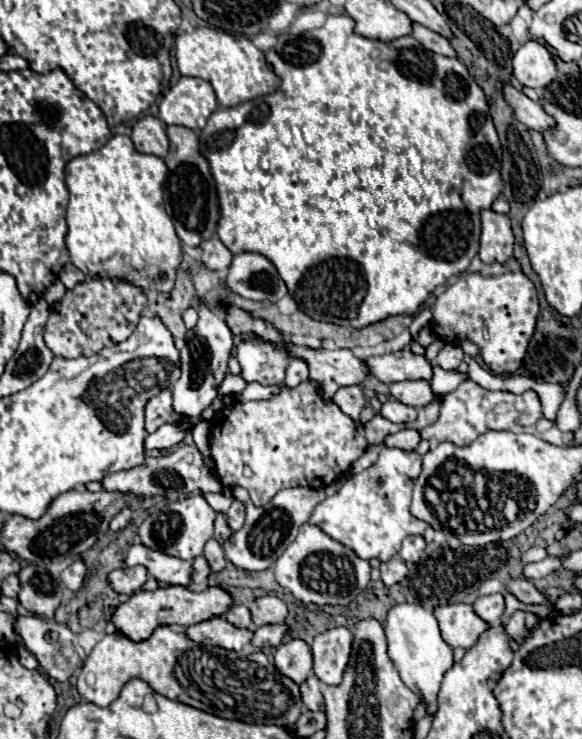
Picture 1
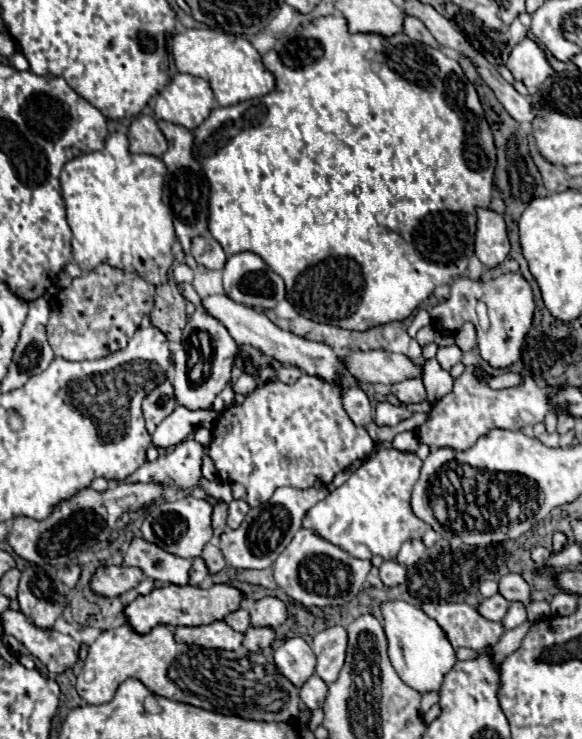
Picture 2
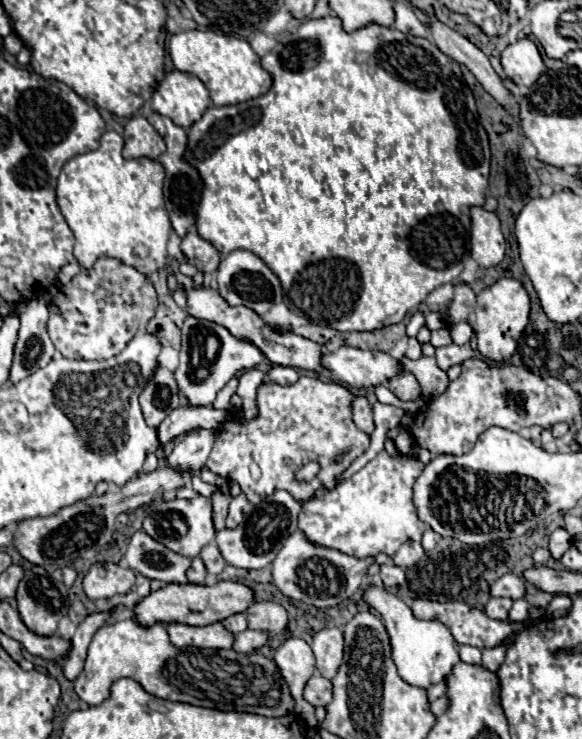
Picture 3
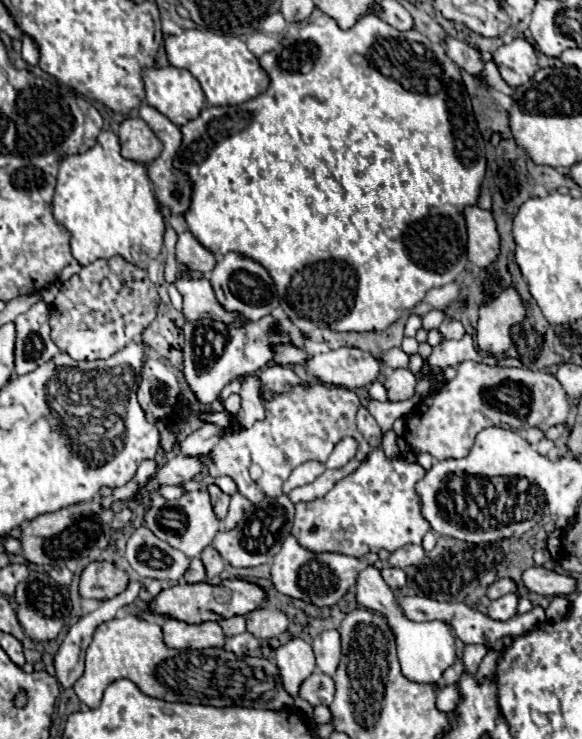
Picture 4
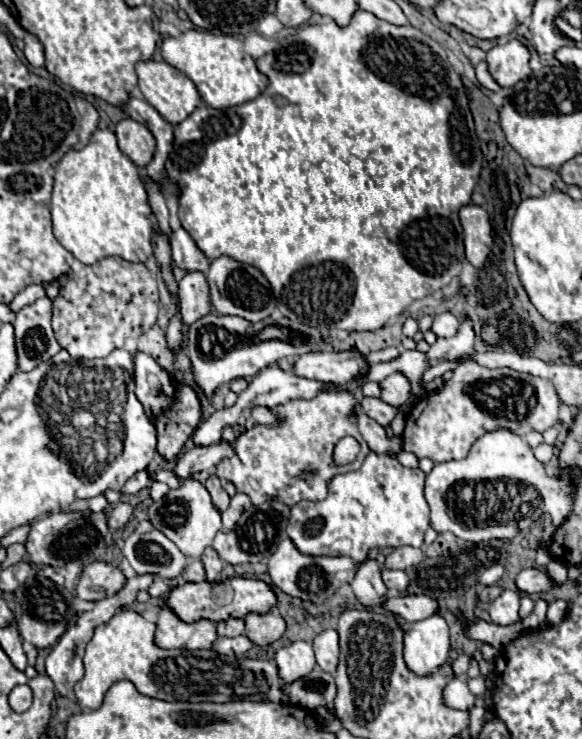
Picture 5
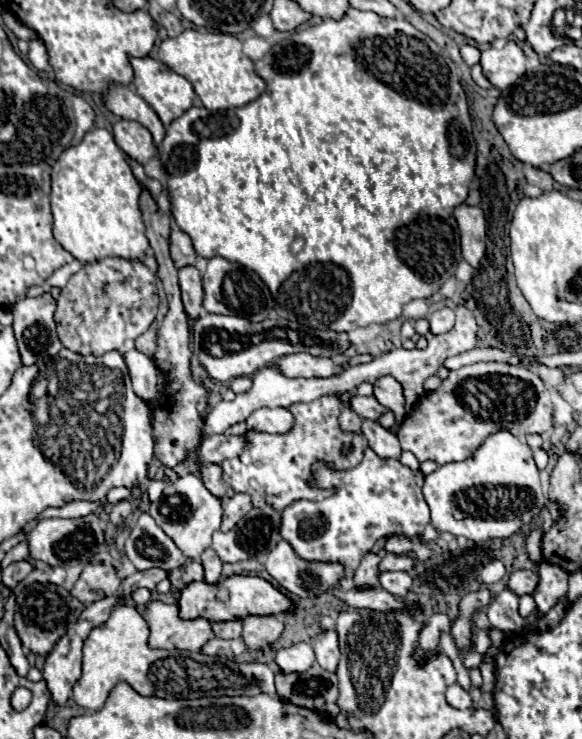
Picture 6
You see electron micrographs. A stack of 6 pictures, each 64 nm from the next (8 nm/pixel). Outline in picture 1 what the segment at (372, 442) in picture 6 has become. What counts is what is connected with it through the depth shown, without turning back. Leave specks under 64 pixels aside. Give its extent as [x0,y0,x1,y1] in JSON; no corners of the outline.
[334,386,364,420]

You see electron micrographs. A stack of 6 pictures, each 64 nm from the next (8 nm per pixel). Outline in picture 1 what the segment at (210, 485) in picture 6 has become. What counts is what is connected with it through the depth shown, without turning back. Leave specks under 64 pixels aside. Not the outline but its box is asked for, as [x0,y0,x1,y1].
[214,514,232,544]

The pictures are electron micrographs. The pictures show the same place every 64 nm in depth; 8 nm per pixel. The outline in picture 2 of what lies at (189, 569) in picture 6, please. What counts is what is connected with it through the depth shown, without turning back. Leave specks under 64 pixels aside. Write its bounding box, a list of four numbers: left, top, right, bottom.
[190,558,210,586]

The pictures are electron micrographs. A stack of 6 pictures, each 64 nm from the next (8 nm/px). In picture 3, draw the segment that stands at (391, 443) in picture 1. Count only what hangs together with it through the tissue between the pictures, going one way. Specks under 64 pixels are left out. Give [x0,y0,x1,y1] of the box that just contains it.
[396,432,414,454]

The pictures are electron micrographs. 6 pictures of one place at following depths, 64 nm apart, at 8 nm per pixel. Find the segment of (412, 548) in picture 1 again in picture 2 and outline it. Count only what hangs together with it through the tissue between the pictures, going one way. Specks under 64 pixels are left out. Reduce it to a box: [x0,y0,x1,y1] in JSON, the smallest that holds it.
[396,540,426,566]

